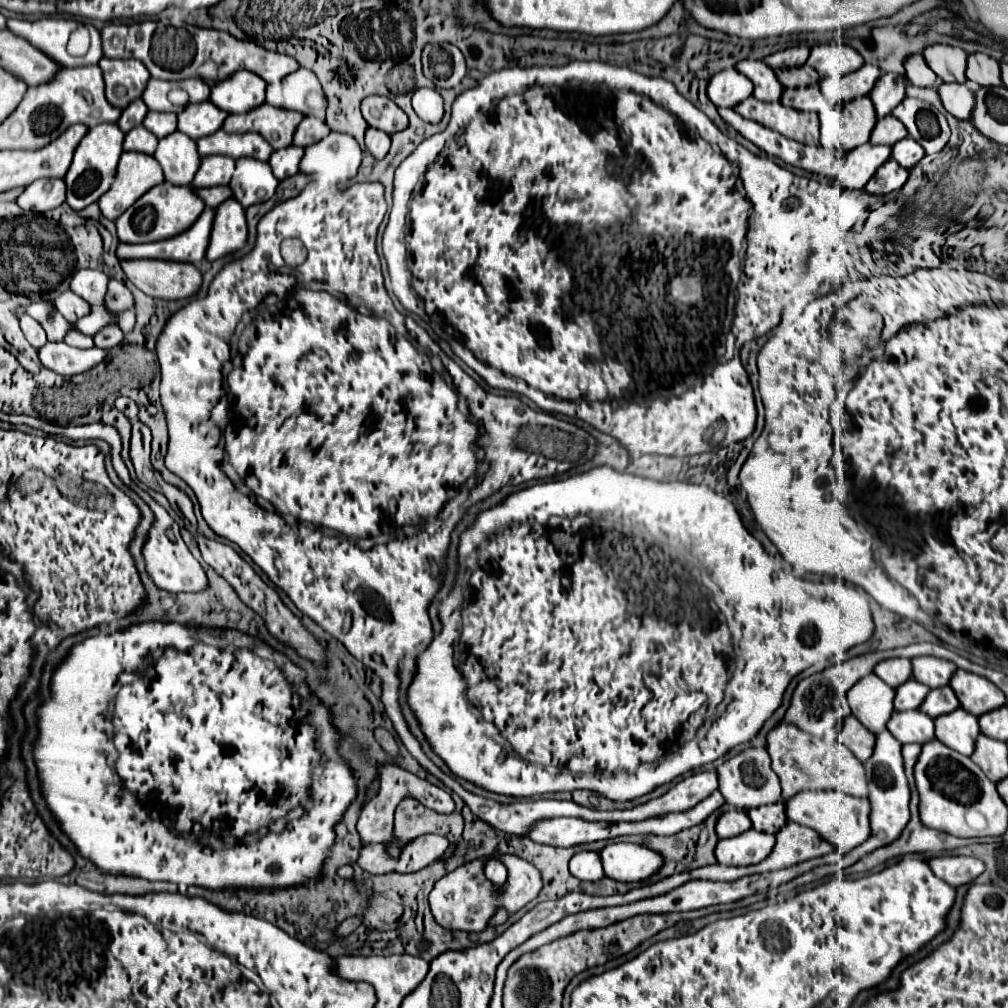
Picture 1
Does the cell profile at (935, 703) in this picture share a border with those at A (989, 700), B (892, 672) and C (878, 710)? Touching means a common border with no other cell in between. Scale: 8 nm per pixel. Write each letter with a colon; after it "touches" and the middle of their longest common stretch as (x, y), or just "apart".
A: touches (955, 695)
B: apart
C: apart

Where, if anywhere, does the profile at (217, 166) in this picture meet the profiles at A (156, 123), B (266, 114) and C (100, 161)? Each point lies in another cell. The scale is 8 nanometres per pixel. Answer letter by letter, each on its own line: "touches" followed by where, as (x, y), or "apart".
A: apart
B: apart
C: apart

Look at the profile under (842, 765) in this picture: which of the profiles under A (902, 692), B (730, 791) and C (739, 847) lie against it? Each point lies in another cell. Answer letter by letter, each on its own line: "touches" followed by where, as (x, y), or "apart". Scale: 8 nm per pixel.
A: apart
B: touches (771, 766)
C: apart

